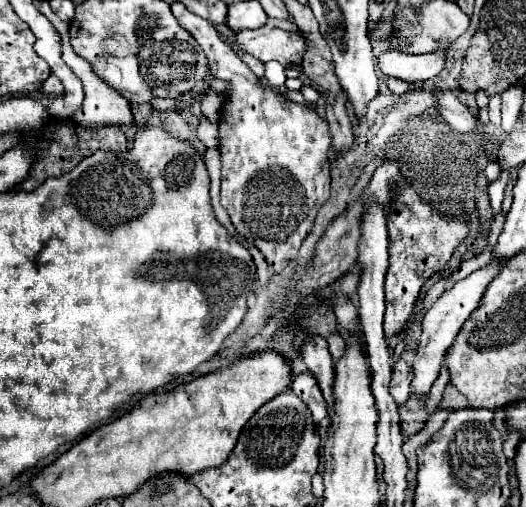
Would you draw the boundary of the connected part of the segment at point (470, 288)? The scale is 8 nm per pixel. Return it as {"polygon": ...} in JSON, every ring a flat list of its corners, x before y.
{"polygon":[[491,262,489,266,475,270,473,274,469,274,465,280,459,280,451,290,445,290,435,302,433,306,427,310,425,320,423,320,423,332,421,332,421,342,413,360,413,380,411,380,411,394,415,394,417,398,427,396,433,382,439,376,441,364,443,364,443,356,447,354,447,348,453,344,455,336,459,334,463,322,469,318,469,314,477,308,479,300,485,294,485,288,489,286,489,282,495,278,495,274,503,268,503,262]]}

